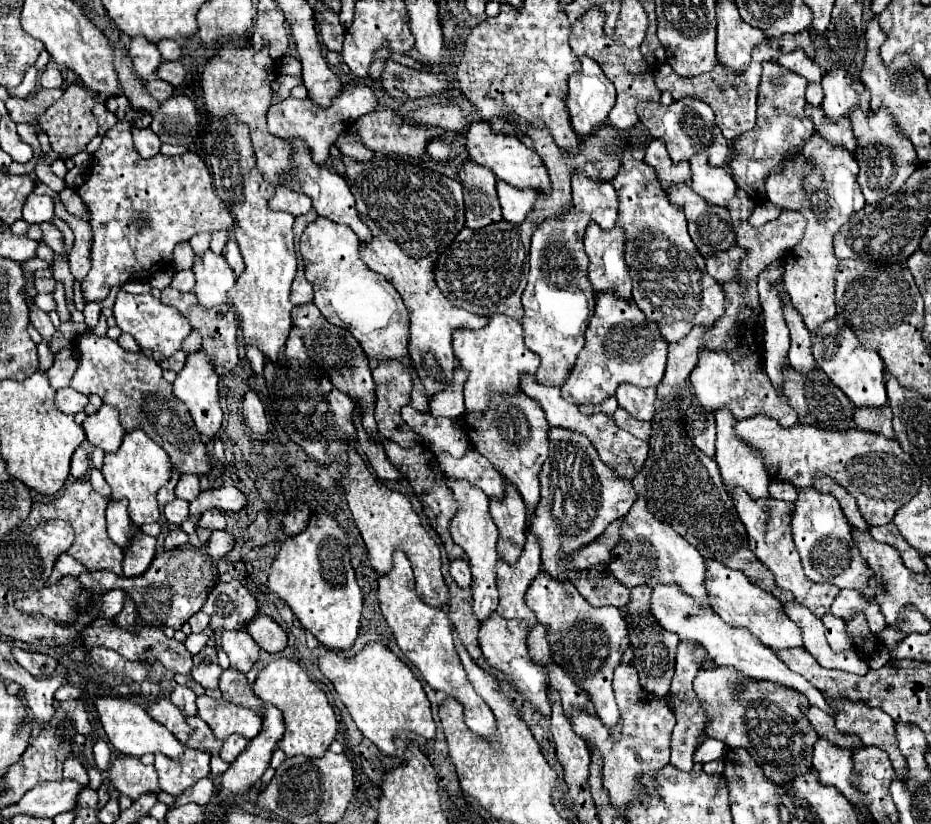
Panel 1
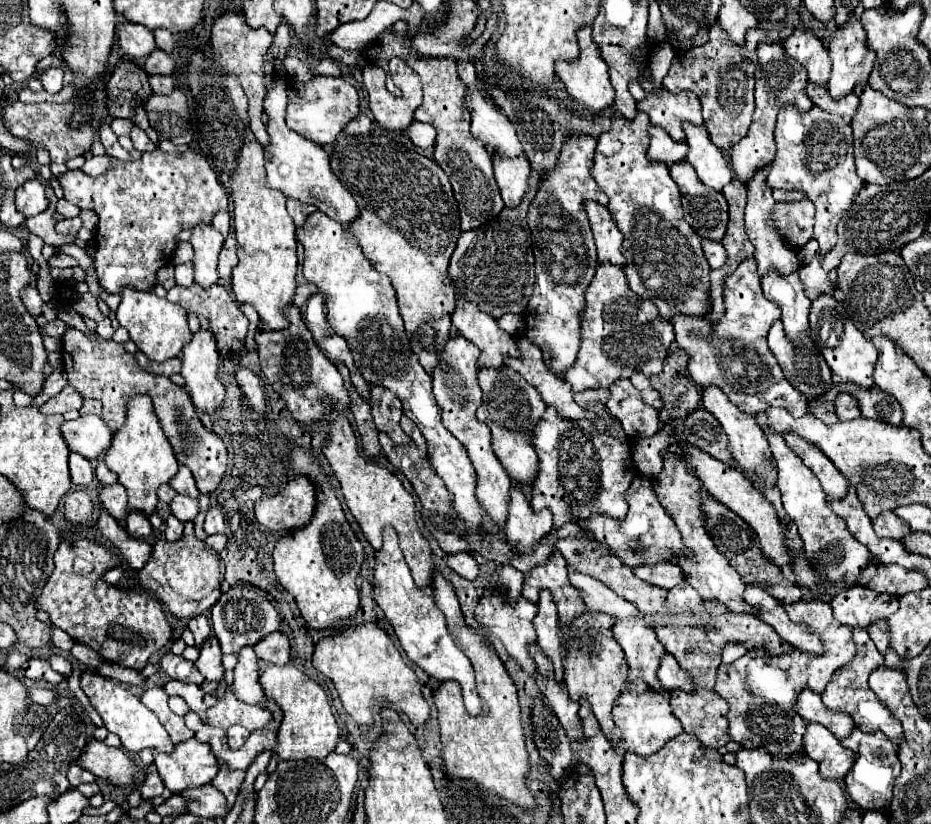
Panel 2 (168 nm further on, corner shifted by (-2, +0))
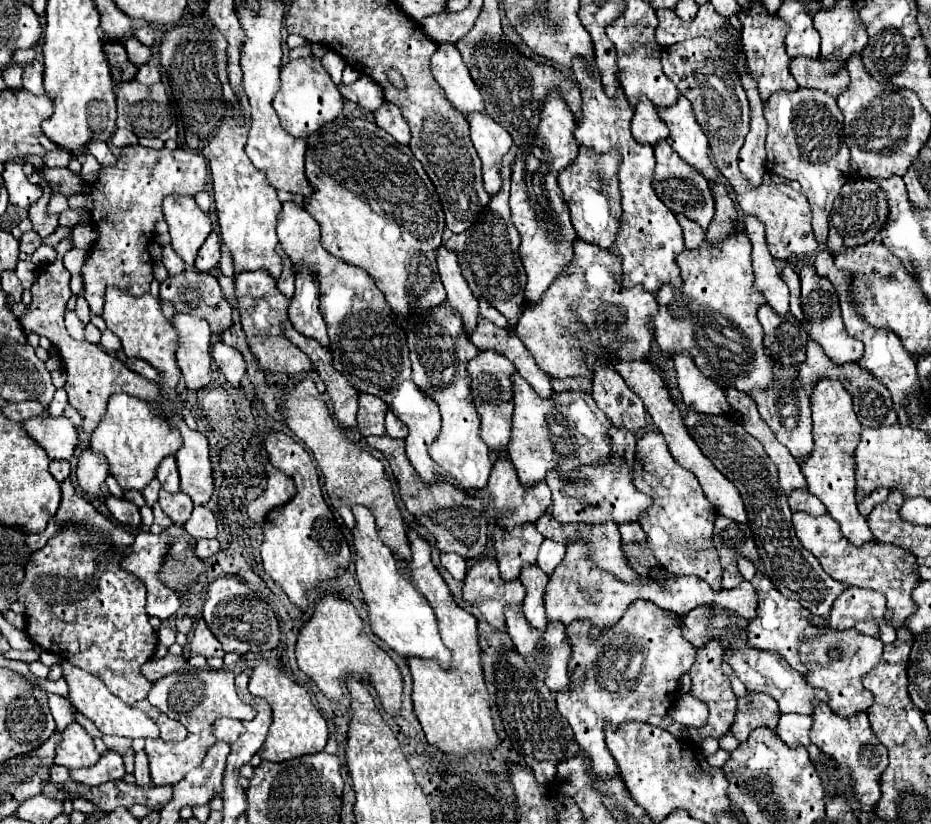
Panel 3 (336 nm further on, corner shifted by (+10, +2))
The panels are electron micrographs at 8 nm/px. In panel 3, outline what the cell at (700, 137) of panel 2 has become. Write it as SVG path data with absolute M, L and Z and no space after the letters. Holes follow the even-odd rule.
M681 96L681 102L677 102L673 108L661 108L657 112L671 130L671 136L669 136L671 148L689 166L693 166L707 182L715 182L717 168L713 166L713 162L709 158L707 136L703 134L701 126L697 124L697 120L693 116L691 102L685 96Z

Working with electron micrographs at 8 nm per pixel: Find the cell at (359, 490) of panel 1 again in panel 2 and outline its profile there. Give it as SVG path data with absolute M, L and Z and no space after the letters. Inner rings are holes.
M331 410L329 414L331 426L327 430L329 440L325 444L325 458L331 464L339 484L341 484L341 492L343 498L347 502L349 512L355 516L355 520L359 522L367 542L379 550L383 540L381 540L381 530L383 526L393 526L397 530L399 536L399 546L405 554L407 566L413 574L413 580L419 588L429 586L431 582L431 574L433 574L433 556L431 556L431 548L427 544L427 540L423 538L423 534L419 532L419 526L415 522L415 500L411 498L411 494L403 488L401 480L389 472L387 468L379 466L377 462L371 462L369 458L365 458L359 448L357 448L357 440L355 440L355 432L349 424L349 420L345 416L341 416L339 410Z

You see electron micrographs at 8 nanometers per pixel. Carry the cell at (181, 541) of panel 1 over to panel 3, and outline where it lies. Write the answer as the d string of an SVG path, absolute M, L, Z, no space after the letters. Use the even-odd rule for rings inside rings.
M159 504L153 506L153 514L155 514L155 522L151 524L151 534L161 534L163 530L167 530L173 524L171 518L161 510Z

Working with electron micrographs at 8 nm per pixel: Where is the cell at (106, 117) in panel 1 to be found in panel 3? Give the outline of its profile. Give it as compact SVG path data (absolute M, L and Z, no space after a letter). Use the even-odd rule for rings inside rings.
M93 138L93 140L87 144L87 148L89 148L89 152L99 160L101 166L113 166L113 164L117 162L115 156L113 156L113 152L109 150L109 146L107 146L103 140L99 140L99 138Z

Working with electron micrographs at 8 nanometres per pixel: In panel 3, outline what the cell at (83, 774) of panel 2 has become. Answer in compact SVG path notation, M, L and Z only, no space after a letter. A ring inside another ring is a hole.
M107 750L95 766L81 768L81 770L71 770L69 776L75 782L83 782L87 786L99 786L103 782L117 780L117 778L123 776L123 758L117 752Z

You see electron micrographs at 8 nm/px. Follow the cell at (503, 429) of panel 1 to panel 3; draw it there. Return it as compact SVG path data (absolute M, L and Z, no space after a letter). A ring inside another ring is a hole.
M481 352L467 364L471 378L471 396L473 404L481 416L481 440L489 450L503 452L509 444L511 416L513 416L513 374L515 366L505 356L497 352Z

